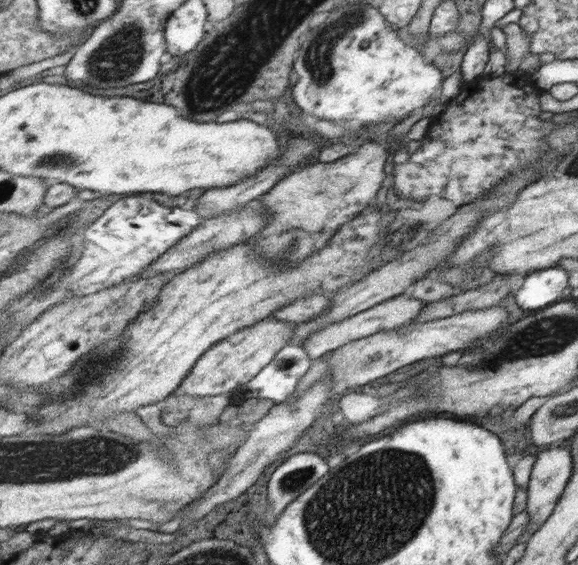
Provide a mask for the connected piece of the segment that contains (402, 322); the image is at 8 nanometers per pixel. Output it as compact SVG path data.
M402 294L397 295L391 299L383 300L381 303L377 303L377 305L373 305L369 310L355 313L352 317L337 321L337 323L329 324L325 328L317 330L301 346L305 349L308 358L314 360L321 357L321 355L325 355L325 353L329 353L329 351L355 341L355 339L361 339L382 330L395 331L399 327L407 326L411 323L411 319L415 318L421 312L423 305L425 304L421 300L407 299Z

